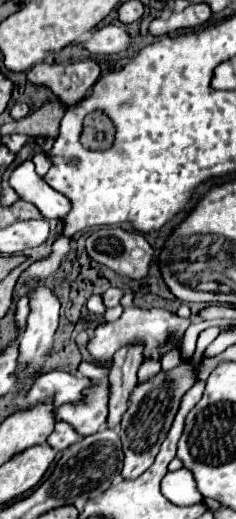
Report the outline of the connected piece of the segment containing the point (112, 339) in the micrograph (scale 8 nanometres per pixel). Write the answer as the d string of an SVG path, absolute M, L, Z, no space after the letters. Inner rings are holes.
M130 292L124 294L124 298L122 298L120 304L124 306L124 314L118 320L114 320L114 322L100 322L96 326L94 338L88 344L90 356L96 358L96 360L100 360L100 362L110 362L112 356L114 356L114 352L118 348L128 346L132 342L144 344L144 356L154 356L154 354L160 354L162 356L170 348L174 348L176 344L180 344L184 330L190 326L190 320L188 318L178 318L176 314L170 314L168 310L162 310L162 308L152 308L152 310L136 308L134 302L132 302L132 294ZM168 332L172 332L172 342L166 344Z

